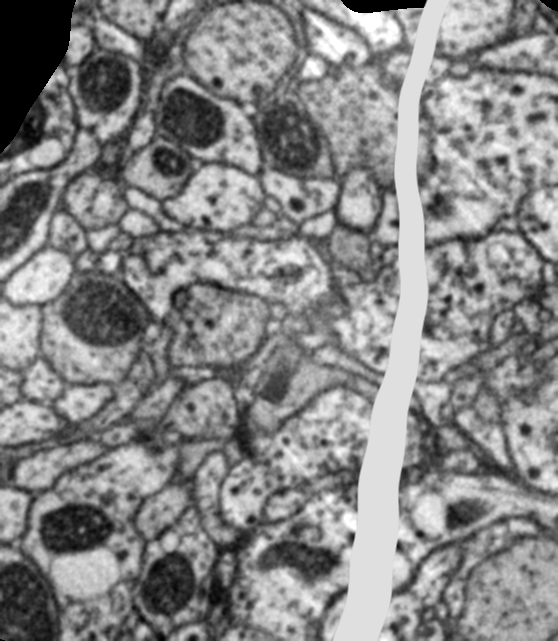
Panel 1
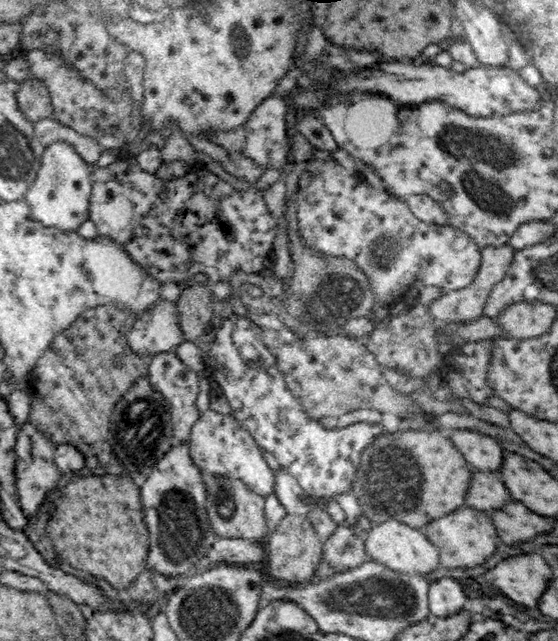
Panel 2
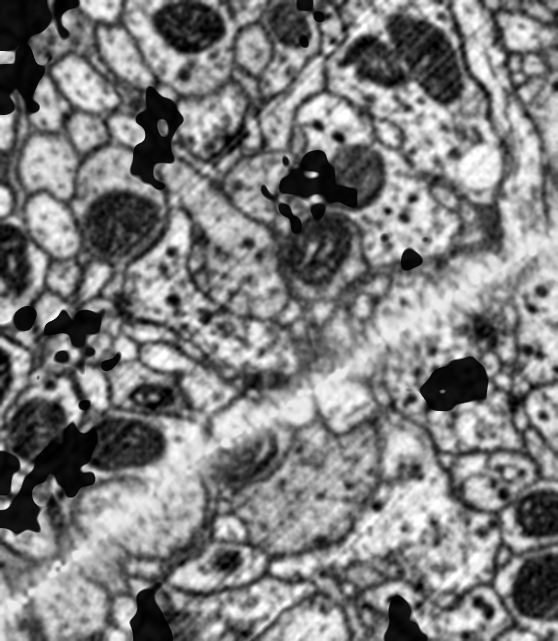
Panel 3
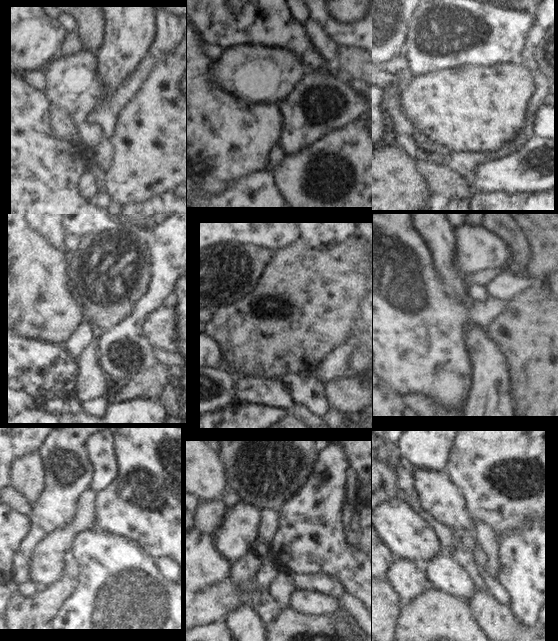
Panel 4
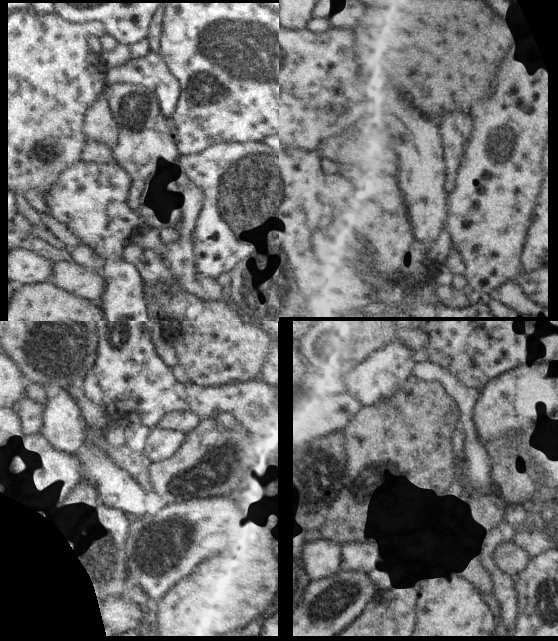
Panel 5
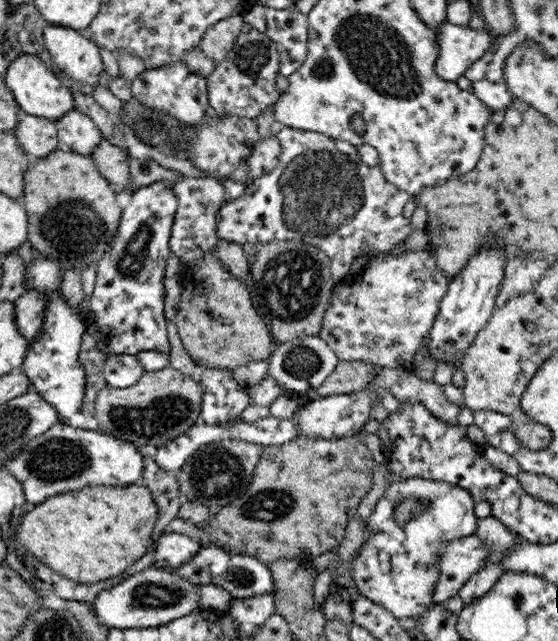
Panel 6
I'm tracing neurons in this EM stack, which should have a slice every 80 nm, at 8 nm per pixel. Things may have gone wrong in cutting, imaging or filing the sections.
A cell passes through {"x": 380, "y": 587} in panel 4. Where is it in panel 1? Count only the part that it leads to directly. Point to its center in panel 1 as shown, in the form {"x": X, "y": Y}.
{"x": 10, "y": 338}

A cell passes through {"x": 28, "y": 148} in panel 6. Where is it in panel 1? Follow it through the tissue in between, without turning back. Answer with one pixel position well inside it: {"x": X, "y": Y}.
{"x": 40, "y": 381}

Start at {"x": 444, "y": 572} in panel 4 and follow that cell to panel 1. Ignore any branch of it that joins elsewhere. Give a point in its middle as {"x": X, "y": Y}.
{"x": 77, "y": 402}

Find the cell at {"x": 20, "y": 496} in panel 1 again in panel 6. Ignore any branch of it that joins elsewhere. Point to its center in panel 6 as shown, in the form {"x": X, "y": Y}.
{"x": 68, "y": 1}

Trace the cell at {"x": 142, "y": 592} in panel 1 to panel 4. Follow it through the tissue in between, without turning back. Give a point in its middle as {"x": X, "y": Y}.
{"x": 67, "y": 471}

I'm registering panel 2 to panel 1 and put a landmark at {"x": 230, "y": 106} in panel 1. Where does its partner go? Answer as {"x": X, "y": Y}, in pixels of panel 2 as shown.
{"x": 145, "y": 497}

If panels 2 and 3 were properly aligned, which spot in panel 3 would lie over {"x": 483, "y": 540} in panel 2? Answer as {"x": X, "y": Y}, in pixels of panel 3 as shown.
{"x": 48, "y": 152}

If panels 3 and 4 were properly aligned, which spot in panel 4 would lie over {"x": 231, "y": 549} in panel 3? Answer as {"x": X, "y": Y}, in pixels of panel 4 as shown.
{"x": 206, "y": 373}

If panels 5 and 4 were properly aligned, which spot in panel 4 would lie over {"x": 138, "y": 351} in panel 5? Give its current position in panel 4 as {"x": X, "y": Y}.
{"x": 329, "y": 506}

